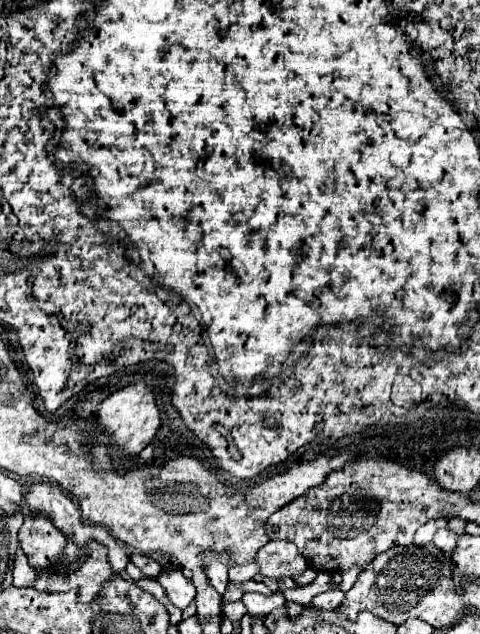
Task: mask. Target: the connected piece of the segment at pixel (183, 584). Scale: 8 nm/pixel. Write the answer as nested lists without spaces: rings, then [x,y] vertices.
[[[176,569],[176,571],[162,571],[158,575],[158,581],[166,589],[170,601],[176,607],[180,607],[180,609],[188,607],[188,603],[196,597],[196,587],[190,583],[190,579],[186,579],[182,575],[180,569]]]

